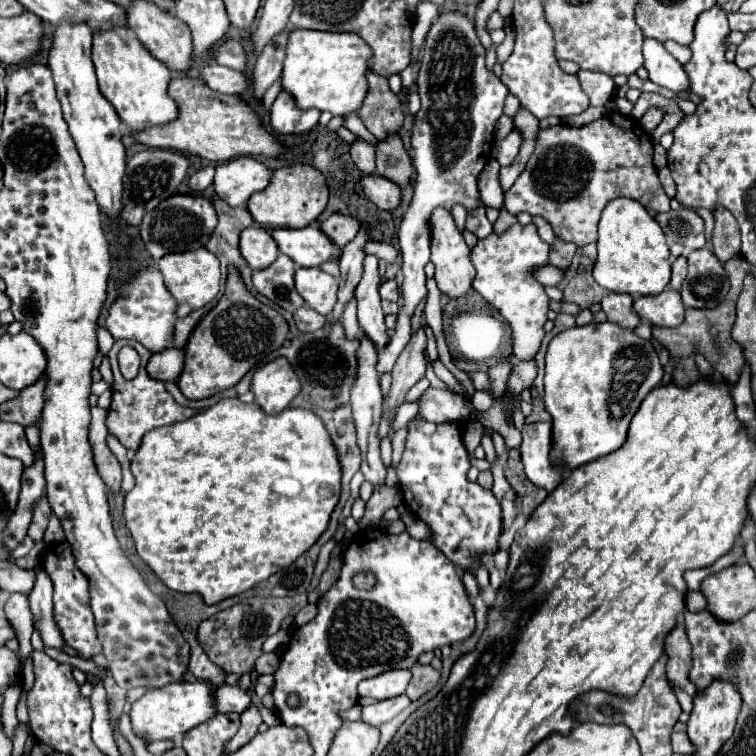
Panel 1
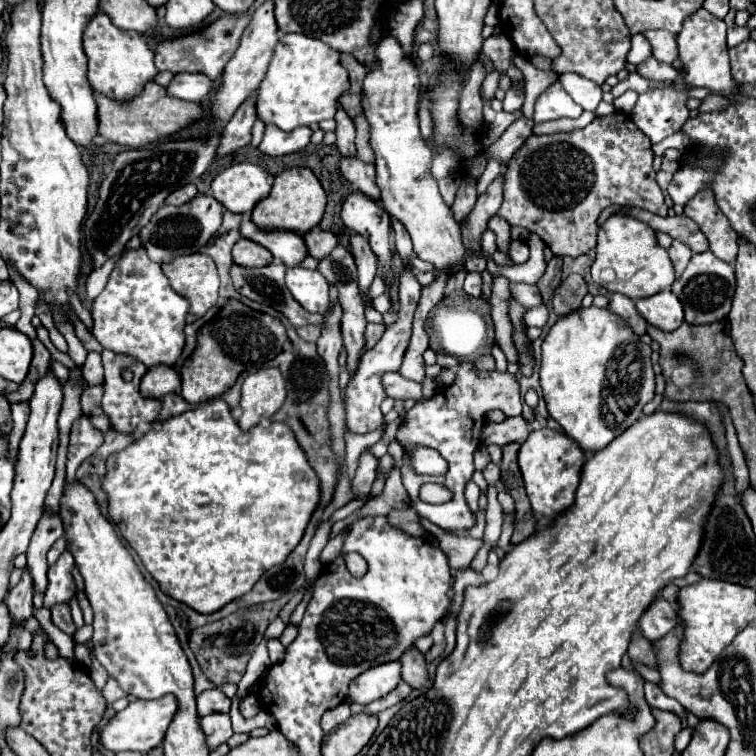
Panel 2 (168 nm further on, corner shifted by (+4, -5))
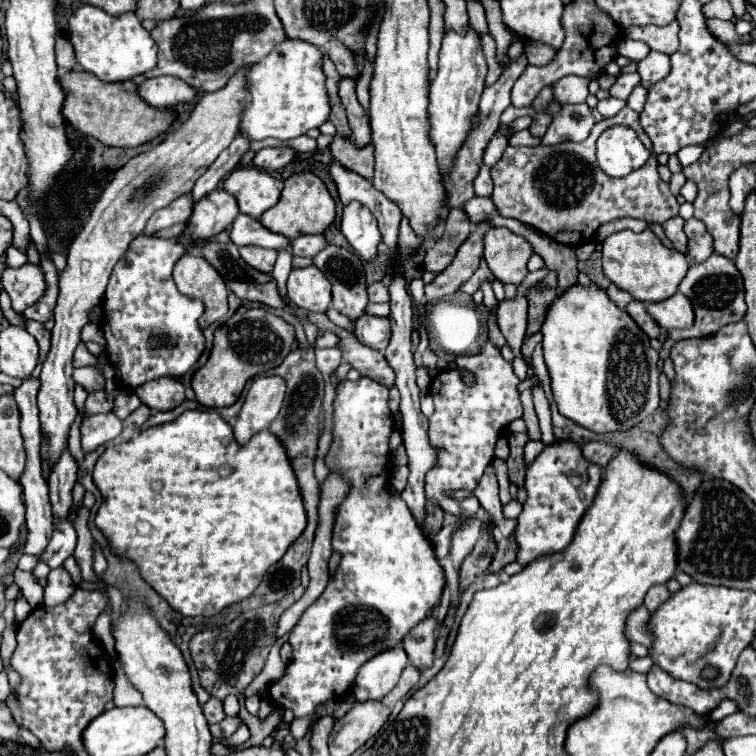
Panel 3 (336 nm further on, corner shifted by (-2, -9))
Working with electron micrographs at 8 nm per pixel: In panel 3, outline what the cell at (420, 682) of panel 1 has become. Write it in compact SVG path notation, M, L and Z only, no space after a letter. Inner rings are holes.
M431 616L423 620L423 624L415 626L403 638L403 650L409 656L409 664L417 670L425 670L433 666L433 650L435 650L435 626L437 620Z

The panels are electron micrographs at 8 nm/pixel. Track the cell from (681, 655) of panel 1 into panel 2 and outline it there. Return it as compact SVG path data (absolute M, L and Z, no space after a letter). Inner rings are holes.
M657 596L657 600L653 600L647 612L643 612L641 624L639 624L643 636L651 642L659 640L667 632L671 632L675 626L677 626L677 612L663 596Z

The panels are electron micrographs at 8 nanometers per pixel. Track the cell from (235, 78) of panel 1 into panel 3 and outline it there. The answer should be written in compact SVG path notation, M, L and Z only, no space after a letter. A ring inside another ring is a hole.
M159 76L149 78L139 86L139 94L157 108L169 108L181 102L191 102L199 94L191 84L175 78L175 76Z

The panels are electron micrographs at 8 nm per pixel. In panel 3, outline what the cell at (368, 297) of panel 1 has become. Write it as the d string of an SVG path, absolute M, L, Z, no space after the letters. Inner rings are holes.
M361 204L345 206L341 218L341 232L365 262L373 262L377 258L381 232L377 228L375 216L367 208L363 208Z

